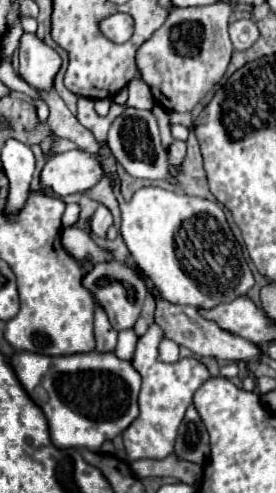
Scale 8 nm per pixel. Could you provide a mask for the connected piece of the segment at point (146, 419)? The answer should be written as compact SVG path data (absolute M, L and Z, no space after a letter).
M157 323L149 327L149 331L139 337L137 351L133 357L133 367L141 373L143 385L139 393L139 417L123 431L125 451L129 461L137 459L165 459L173 453L173 443L177 437L177 429L185 417L187 407L193 403L193 393L211 377L207 367L195 357L179 359L177 363L161 363L157 359L157 347L163 339L163 331Z

